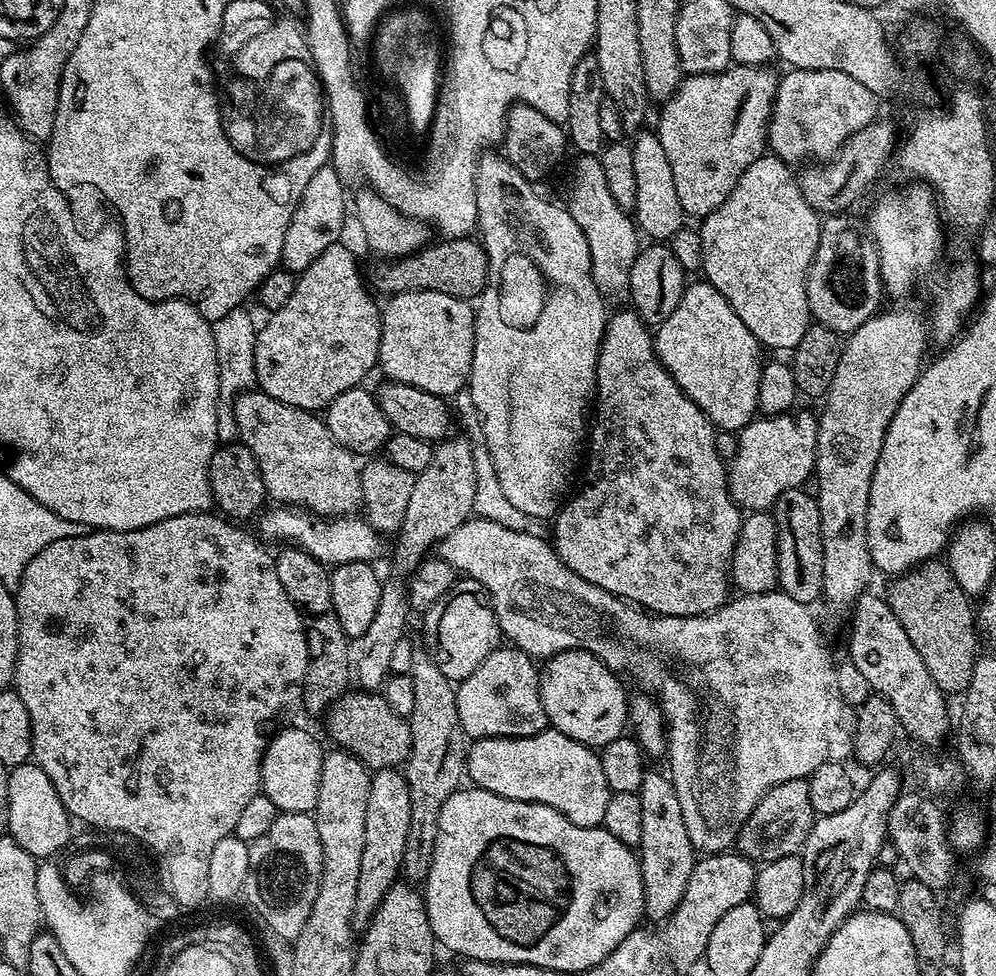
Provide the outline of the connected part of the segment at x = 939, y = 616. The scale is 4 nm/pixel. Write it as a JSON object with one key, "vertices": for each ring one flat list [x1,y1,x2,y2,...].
{"vertices":[[940,558,926,560,923,564,918,564,907,572,897,575,893,580,896,581,889,586,888,592,886,591,888,605,890,610,894,610,894,618,902,622,902,630,906,630,914,650,918,650,922,662,926,662,926,670,934,674,934,682,938,682,938,686,944,693,963,693,972,677,974,662,978,655,978,649,976,649,978,616,974,611,973,601,964,593,962,586,954,582,954,574,948,569,947,563]]}

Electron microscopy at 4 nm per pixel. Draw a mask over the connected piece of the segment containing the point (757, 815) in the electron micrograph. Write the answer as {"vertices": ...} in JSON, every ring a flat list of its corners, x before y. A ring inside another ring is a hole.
{"vertices":[[807,779,782,782,771,788,760,799,758,806,746,818,735,847,740,855,757,865,774,862,774,858,795,856,803,849,806,838,812,829,814,813,810,806,810,786]]}

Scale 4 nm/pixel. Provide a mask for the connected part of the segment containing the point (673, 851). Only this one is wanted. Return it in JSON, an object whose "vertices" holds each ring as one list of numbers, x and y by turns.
{"vertices":[[645,771,639,790,642,802,642,838,638,845,642,886,644,887,644,910,647,919,662,922,676,909,686,894,686,882,694,870,698,853,686,834,686,822,682,818,682,805,678,802,678,790,663,771]]}

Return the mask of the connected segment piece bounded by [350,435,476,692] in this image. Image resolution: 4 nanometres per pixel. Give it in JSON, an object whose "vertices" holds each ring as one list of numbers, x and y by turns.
{"vertices":[[453,435,451,438,445,438,435,445,432,449,432,457,426,466,416,476,414,482,414,491,410,494,410,502,406,506,406,518,400,523,400,530,395,537,396,549,392,552,392,576,383,581,380,586,380,597,378,598,378,610,374,613,374,618,370,622,370,630,366,634,355,637,354,643,350,648,350,668,354,673,356,680,361,689,366,692,376,692,383,689,384,681,388,679,391,671,390,657,394,654,394,646,398,646,400,640,405,639,408,628,408,612,410,605,408,603,408,589,405,578,416,571,416,567,429,555,428,552,437,547,440,541,445,540,458,526,462,526,473,515,472,507,474,506,474,447,473,441,468,441,464,436]]}

